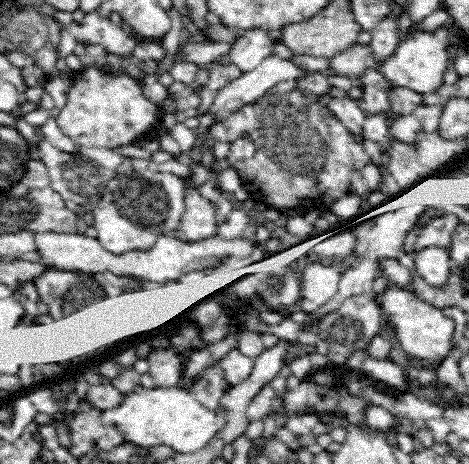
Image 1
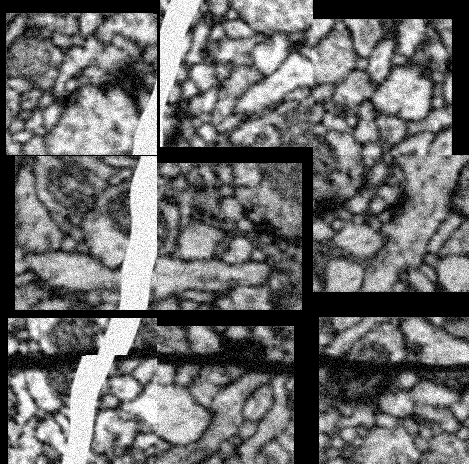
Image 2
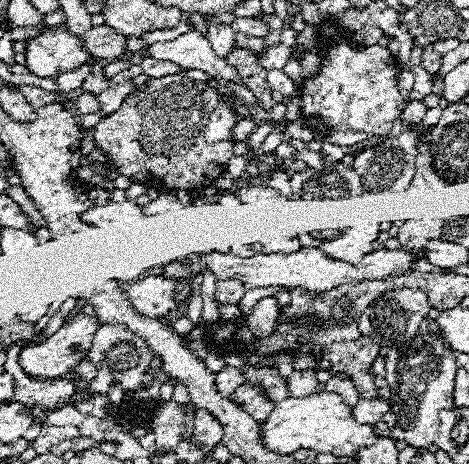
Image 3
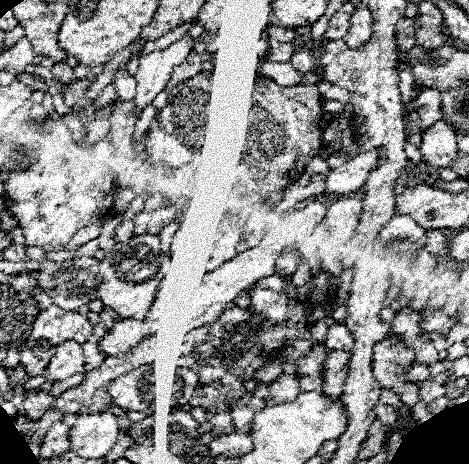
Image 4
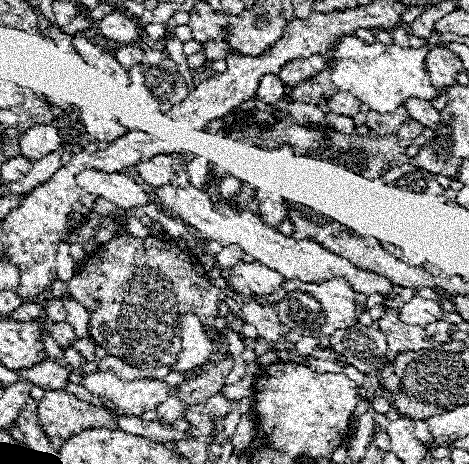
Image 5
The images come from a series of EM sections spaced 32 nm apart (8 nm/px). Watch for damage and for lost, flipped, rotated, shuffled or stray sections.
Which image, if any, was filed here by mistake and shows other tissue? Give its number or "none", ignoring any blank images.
none

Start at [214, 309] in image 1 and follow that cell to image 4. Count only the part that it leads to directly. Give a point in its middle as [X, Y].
[272, 304]

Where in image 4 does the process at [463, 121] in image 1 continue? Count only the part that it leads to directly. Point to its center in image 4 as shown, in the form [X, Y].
[358, 36]

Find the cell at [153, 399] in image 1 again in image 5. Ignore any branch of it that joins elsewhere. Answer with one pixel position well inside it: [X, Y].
[382, 76]

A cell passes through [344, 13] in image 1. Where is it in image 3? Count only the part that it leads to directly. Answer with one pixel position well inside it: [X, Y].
[127, 11]

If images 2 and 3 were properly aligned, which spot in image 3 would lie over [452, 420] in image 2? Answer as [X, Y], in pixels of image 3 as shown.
[41, 442]

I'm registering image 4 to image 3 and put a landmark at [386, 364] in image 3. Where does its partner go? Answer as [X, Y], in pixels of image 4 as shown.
[192, 418]

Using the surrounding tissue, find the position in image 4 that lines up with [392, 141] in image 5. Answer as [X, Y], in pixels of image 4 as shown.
[219, 404]

